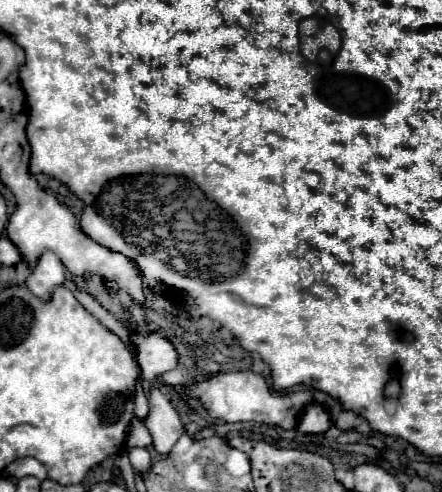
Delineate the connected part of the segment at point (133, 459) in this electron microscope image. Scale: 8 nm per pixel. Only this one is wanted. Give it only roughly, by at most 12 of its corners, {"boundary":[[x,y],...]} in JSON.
{"boundary":[[129,448],[133,472],[145,474],[151,468],[147,448]]}

